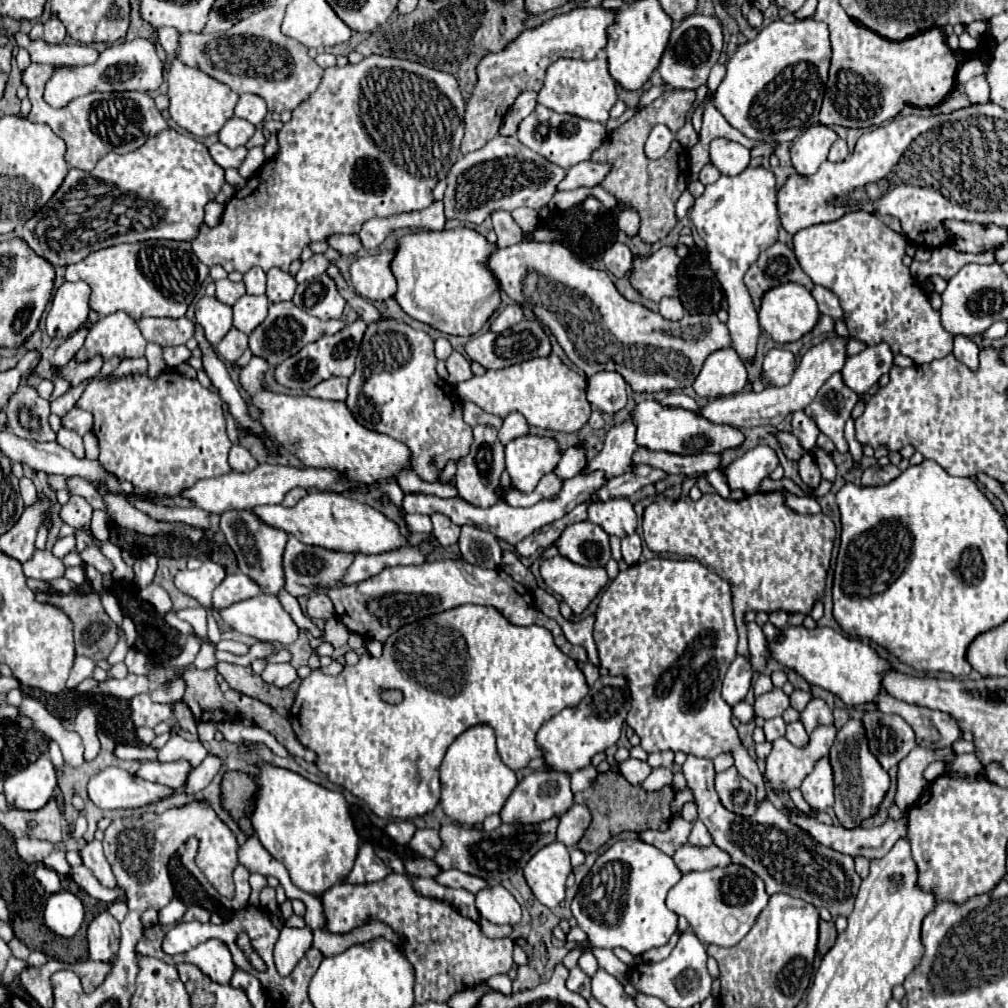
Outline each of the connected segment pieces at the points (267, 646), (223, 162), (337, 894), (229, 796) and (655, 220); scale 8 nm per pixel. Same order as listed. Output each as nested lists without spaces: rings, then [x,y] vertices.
[[[256,642],[251,645],[249,651],[243,656],[236,656],[229,652],[215,651],[215,657],[218,662],[233,663],[241,666],[249,666],[256,658],[264,658],[272,654],[276,654],[278,648],[272,643]]]
[[[215,143],[215,145],[209,147],[209,153],[211,153],[213,161],[219,163],[223,169],[229,169],[229,167],[239,169],[241,163],[243,163],[245,157],[247,157],[247,147],[229,149],[229,147],[223,145],[223,143]]]
[[[391,873],[369,885],[337,883],[321,897],[321,901],[327,919],[325,929],[331,933],[347,933],[369,919],[379,919],[399,935],[405,935],[401,949],[415,967],[417,1005],[425,1001],[447,1001],[453,993],[469,989],[491,975],[507,973],[513,967],[511,939],[487,939],[475,921],[461,917],[451,905],[417,895],[407,875]]]
[[[227,771],[221,781],[221,801],[223,809],[231,813],[233,821],[245,835],[253,835],[249,813],[253,809],[253,795],[257,787],[251,775],[241,771]]]
[[[665,91],[659,99],[655,99],[651,105],[635,113],[627,123],[623,123],[617,131],[613,131],[603,145],[591,155],[591,161],[595,163],[611,163],[611,171],[599,183],[607,193],[611,193],[619,203],[623,203],[627,209],[635,209],[641,217],[639,225],[639,237],[643,243],[653,245],[659,239],[667,237],[669,231],[677,225],[675,219],[675,203],[679,195],[687,189],[687,179],[689,179],[689,163],[687,163],[687,151],[673,141],[671,149],[657,161],[647,159],[643,153],[645,139],[649,131],[657,125],[663,123],[667,125],[673,133],[679,131],[685,123],[685,115],[689,107],[695,101],[695,91]]]

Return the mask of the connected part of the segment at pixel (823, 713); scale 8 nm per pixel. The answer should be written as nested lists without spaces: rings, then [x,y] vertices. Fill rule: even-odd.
[[[811,699],[809,705],[801,713],[801,723],[811,733],[819,725],[831,725],[833,723],[833,713],[831,713],[831,709],[827,707],[825,701]]]

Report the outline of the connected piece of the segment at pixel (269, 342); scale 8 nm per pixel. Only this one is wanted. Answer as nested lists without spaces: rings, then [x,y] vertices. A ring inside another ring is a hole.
[[[283,301],[283,303],[271,303],[269,305],[269,315],[267,319],[249,335],[249,349],[253,355],[265,359],[271,367],[277,367],[279,363],[283,363],[287,357],[299,353],[307,343],[317,341],[321,335],[333,335],[337,331],[341,331],[347,323],[343,323],[341,319],[329,319],[329,321],[321,321],[317,317],[311,317],[309,313],[301,311],[299,307],[295,307],[291,301]]]

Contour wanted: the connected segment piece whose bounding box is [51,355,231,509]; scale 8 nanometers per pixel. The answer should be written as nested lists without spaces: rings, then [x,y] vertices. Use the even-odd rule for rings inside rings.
[[[95,355],[87,361],[71,359],[63,367],[51,367],[53,377],[59,373],[71,387],[87,381],[85,391],[81,393],[77,407],[91,411],[93,415],[93,435],[99,441],[99,463],[109,473],[117,475],[123,481],[129,481],[135,487],[135,493],[149,503],[175,509],[175,507],[195,507],[191,499],[183,499],[183,491],[193,487],[199,479],[219,477],[231,471],[227,455],[231,449],[231,441],[227,437],[227,423],[221,407],[219,395],[201,387],[197,379],[183,377],[177,369],[167,369],[155,379],[147,373],[129,373],[127,377],[111,379],[111,377],[97,377],[103,367],[101,355]]]

